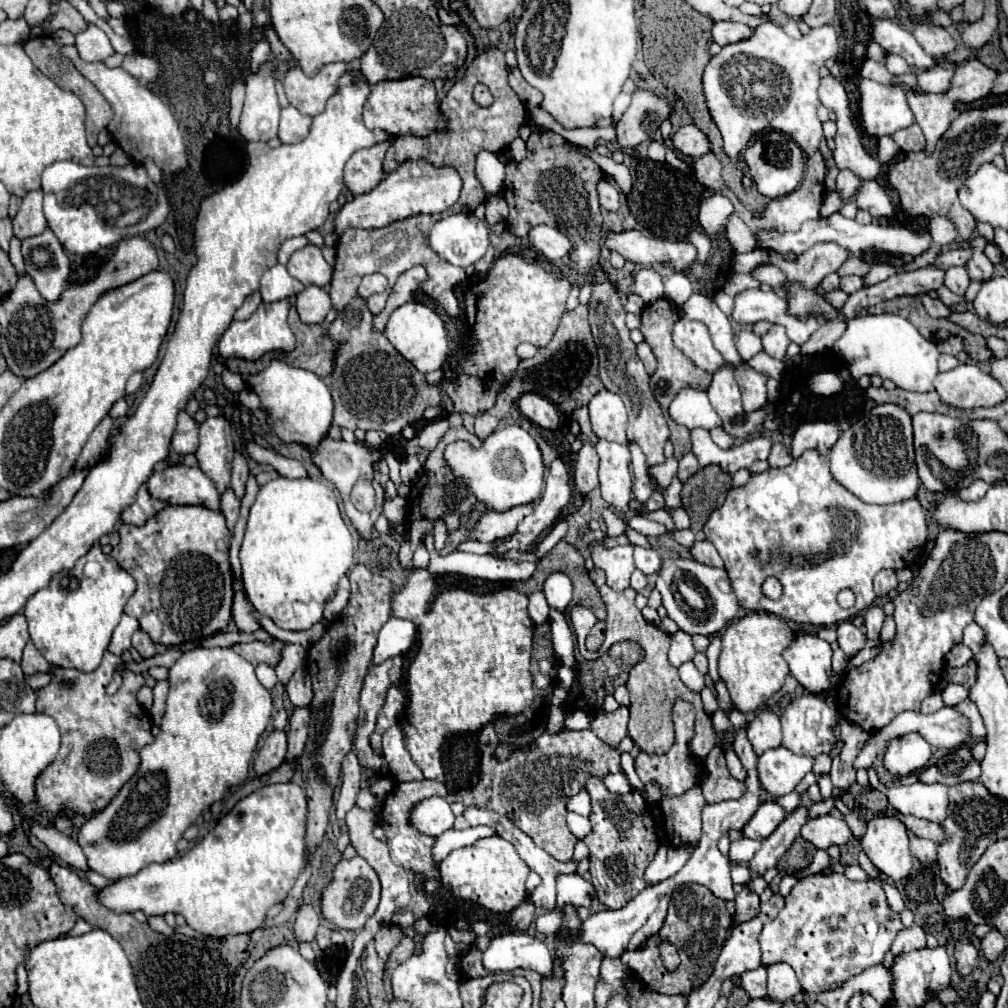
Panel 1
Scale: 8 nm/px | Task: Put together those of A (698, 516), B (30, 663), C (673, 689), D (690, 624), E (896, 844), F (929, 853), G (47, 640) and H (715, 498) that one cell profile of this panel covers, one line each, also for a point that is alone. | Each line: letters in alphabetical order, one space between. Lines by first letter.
A H
B
C
D
E
F
G

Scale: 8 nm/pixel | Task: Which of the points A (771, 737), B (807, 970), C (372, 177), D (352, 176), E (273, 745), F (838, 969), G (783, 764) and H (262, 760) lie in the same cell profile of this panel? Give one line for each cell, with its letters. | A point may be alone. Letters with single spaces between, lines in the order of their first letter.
A
B F
C D
E H
G

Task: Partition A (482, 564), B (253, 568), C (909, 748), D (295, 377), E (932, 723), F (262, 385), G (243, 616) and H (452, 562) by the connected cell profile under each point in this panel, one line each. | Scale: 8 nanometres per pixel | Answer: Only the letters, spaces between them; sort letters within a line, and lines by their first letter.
A H
B
C
D F
E
G

